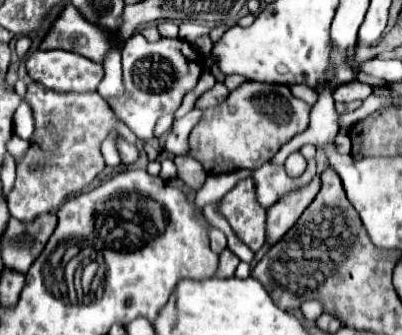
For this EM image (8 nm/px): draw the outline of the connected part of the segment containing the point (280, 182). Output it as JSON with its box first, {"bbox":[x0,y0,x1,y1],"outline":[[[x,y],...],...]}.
{"bbox":[254,163,316,207],"outline":[[[264,163],[262,167],[258,167],[254,171],[254,183],[256,183],[256,193],[258,193],[260,205],[262,207],[274,205],[290,189],[298,189],[298,187],[304,187],[306,183],[310,183],[310,179],[314,175],[316,175],[316,163],[308,163],[304,175],[298,179],[290,179],[282,165],[278,167],[278,165]]]}

